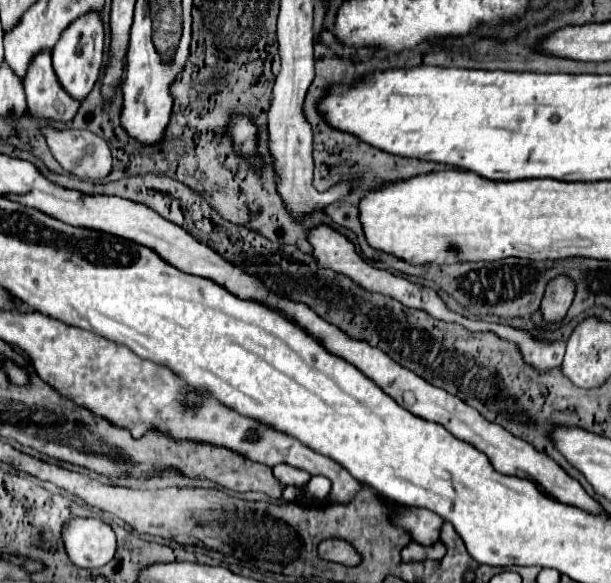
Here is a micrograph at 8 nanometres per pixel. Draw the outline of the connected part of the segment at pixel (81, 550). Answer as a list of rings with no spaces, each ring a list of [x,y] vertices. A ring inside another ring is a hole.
[[[74,519],[64,529],[68,557],[78,567],[100,567],[114,557],[116,537],[102,519]]]

